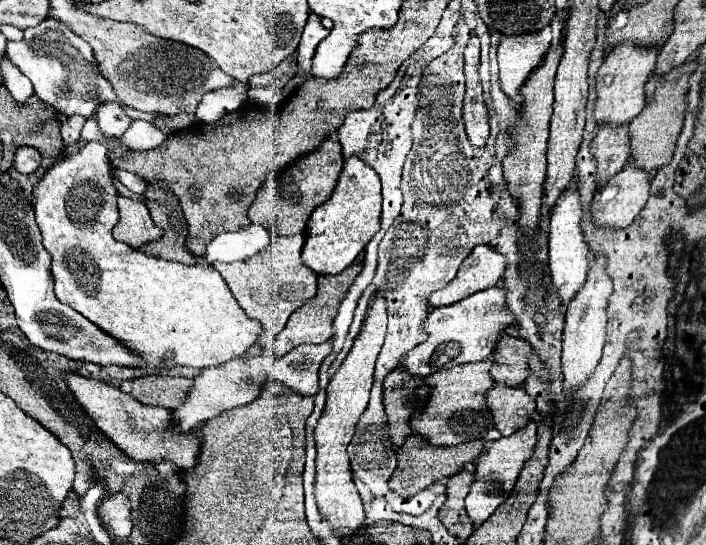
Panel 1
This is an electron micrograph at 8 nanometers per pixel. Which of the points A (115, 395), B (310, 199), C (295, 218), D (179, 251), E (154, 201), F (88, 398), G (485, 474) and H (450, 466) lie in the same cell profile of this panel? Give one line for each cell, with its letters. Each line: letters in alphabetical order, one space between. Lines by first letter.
A F
B C
D E
G
H

